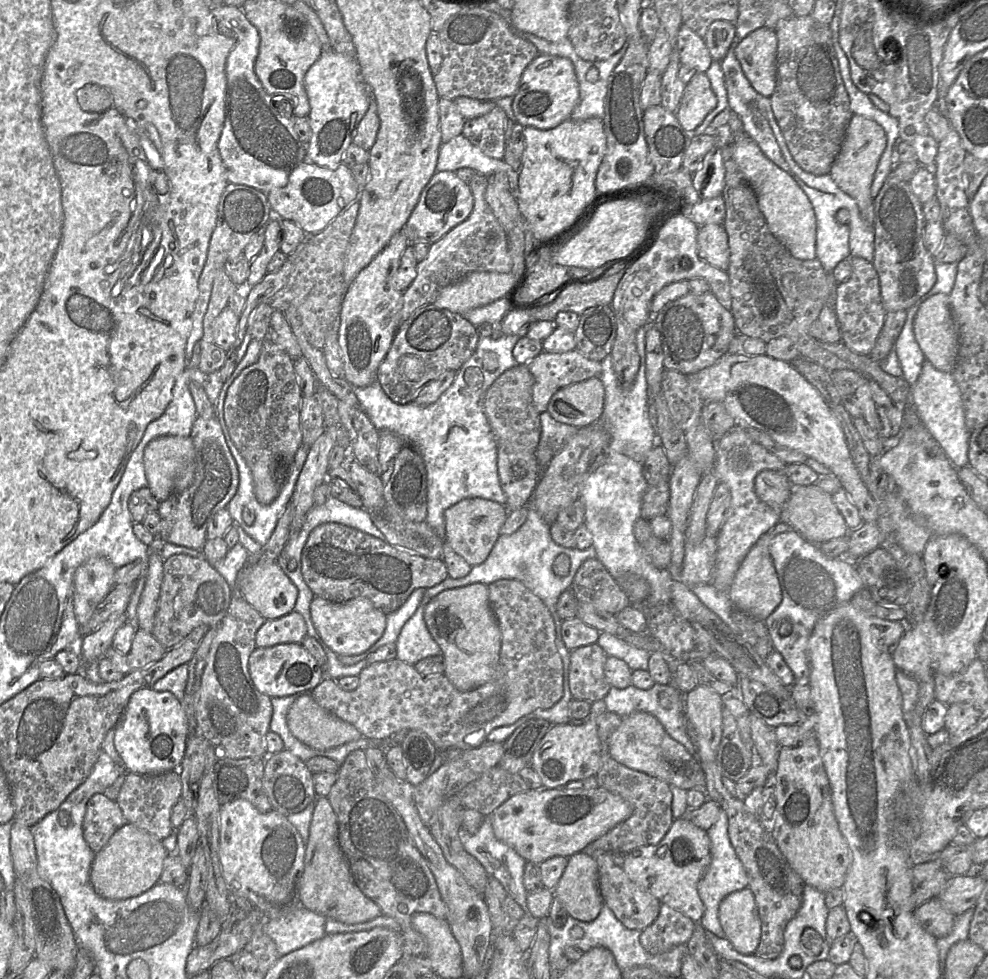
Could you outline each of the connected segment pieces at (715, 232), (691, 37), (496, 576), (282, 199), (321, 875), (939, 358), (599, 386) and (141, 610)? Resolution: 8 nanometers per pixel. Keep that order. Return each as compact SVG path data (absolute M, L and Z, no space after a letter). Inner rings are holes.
M723 225L698 226L697 247L700 259L726 271L729 266L728 235Z
M682 25L679 30L676 49L681 64L698 73L705 73L714 61L704 39L686 25Z
M529 507L529 514L526 522L511 535L501 534L494 544L487 559L483 563L472 566L469 574L463 578L455 579L448 576L441 583L427 588L421 601L422 606L425 607L432 598L447 589L463 587L477 582L490 585L493 582L501 579L516 579L521 581L533 594L538 596L545 603L553 617L556 630L556 646L563 662L564 672L562 698L551 708L537 709L534 712L521 717L511 725L495 728L488 734L487 741L501 743L505 742L521 724L531 718L543 718L548 720L552 725L565 724L571 720L569 712L569 703L573 699L569 686L571 650L566 647L563 641L561 632L563 620L558 615L556 605L560 594L567 589L571 589L574 576L581 564L588 559L596 558L597 553L592 545L584 550L580 550L576 547L565 548L558 545L551 537L550 527L550 525L546 524L540 518L535 509ZM560 554L565 554L570 559L570 570L565 576L555 574L553 569L554 561Z
M304 161L291 171L285 186L267 193L267 199L283 219L295 222L307 235L313 235L326 228L352 202L359 201L360 190L346 164L332 169Z
M325 796L316 798L306 843L299 899L301 905L308 910L345 924L366 922L381 914L379 906L361 892L353 879L348 861L338 843L336 814Z
M938 293L926 299L915 315L913 330L925 358L936 369L951 373L957 360L959 333L951 314L949 295Z
M592 377L559 389L547 411L563 424L586 427L598 422L604 410L605 389L599 377Z
M150 549L147 575L137 607L137 628L152 632L163 579L163 559L158 551Z

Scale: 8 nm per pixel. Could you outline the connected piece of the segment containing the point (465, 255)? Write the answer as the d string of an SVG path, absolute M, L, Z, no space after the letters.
M475 173L468 183L474 199L471 214L441 239L431 243L427 256L418 262L416 277L402 293L402 321L405 321L417 308L433 304L443 287L471 272L511 272L512 261L507 247L507 233L486 201L487 185L487 176Z

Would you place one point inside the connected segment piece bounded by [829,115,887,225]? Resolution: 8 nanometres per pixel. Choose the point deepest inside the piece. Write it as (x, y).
(865, 140)

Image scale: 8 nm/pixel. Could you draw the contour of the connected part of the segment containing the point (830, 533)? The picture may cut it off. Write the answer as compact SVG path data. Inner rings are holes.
M816 483L806 486L792 485L790 497L781 513L782 518L805 540L816 545L848 535L850 531L844 517L834 504L832 495L823 491Z

